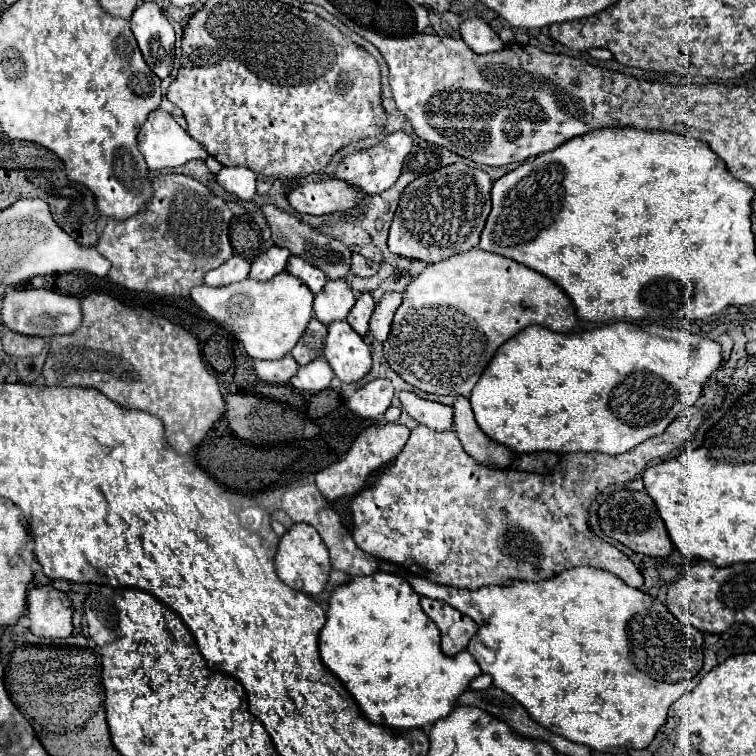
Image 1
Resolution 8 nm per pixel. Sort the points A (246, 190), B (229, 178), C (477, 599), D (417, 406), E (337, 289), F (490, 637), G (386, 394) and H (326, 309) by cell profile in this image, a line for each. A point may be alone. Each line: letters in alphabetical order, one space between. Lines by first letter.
A B
C F
D
E H
G

